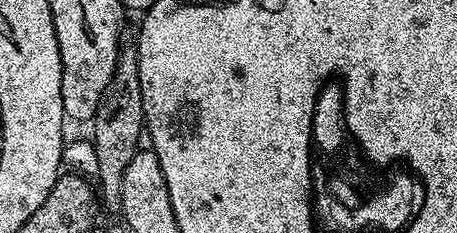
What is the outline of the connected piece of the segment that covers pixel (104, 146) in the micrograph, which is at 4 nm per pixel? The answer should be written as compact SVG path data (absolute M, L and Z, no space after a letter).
M133 47L122 48L121 54L117 57L117 66L111 75L111 83L107 83L107 91L101 96L101 102L97 108L91 122L93 134L91 140L95 147L95 156L99 159L99 171L97 172L95 181L99 186L99 197L114 215L121 212L121 196L123 195L123 171L127 167L127 163L131 163L131 159L137 154L139 142L137 140L143 137L145 129L145 112L143 111L143 91L139 87L139 63L137 62L137 50Z

